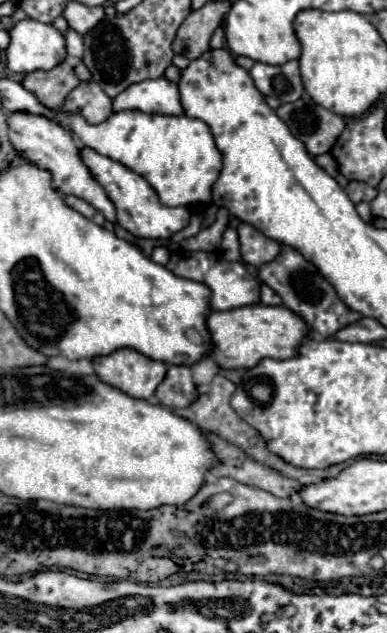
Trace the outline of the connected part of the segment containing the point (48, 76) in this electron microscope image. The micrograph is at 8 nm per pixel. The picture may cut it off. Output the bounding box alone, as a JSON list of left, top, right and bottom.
[22,58,80,110]

